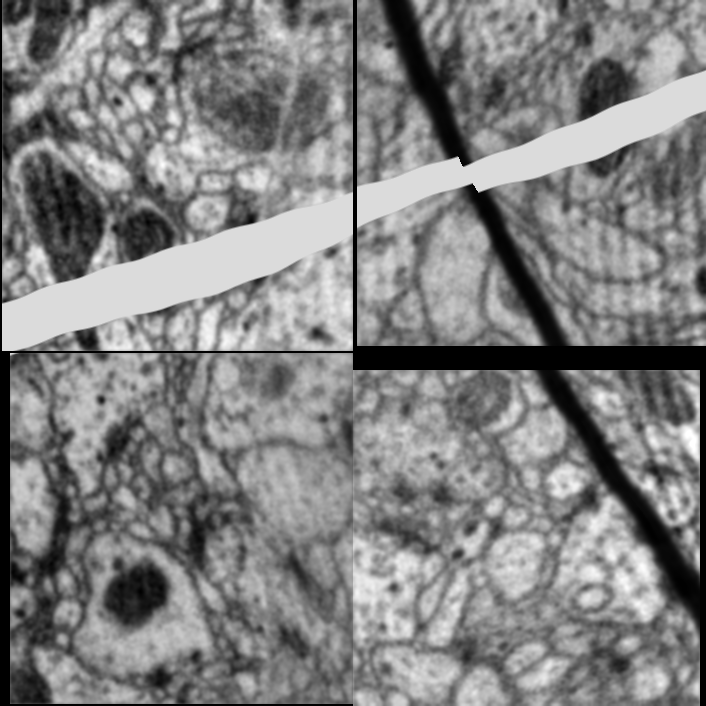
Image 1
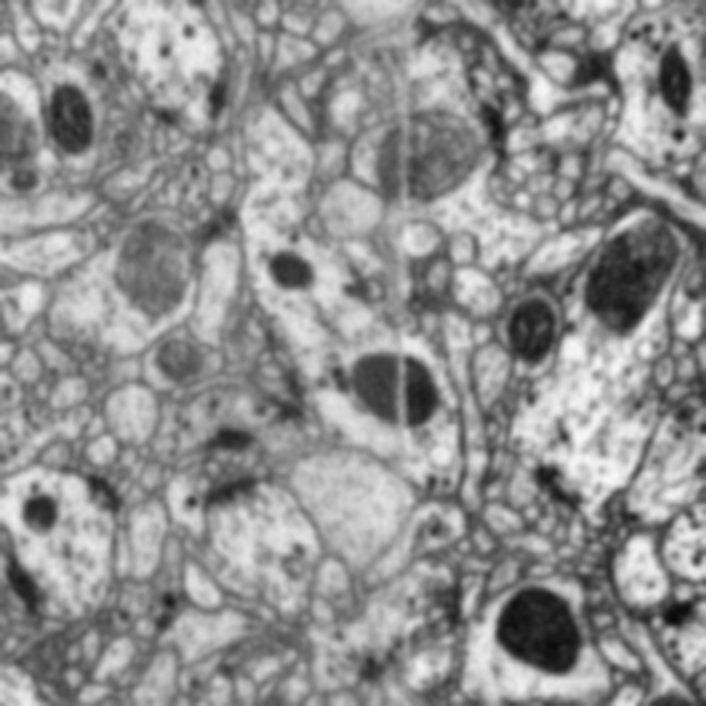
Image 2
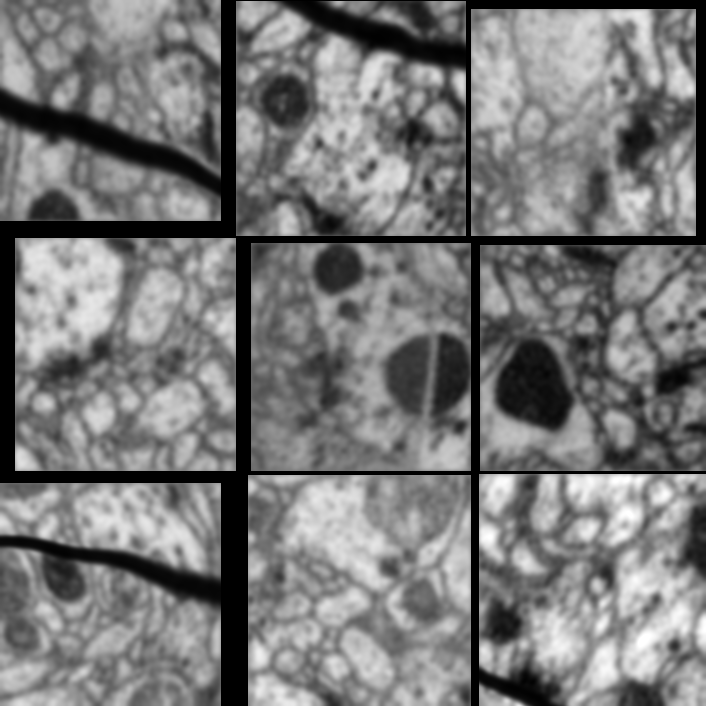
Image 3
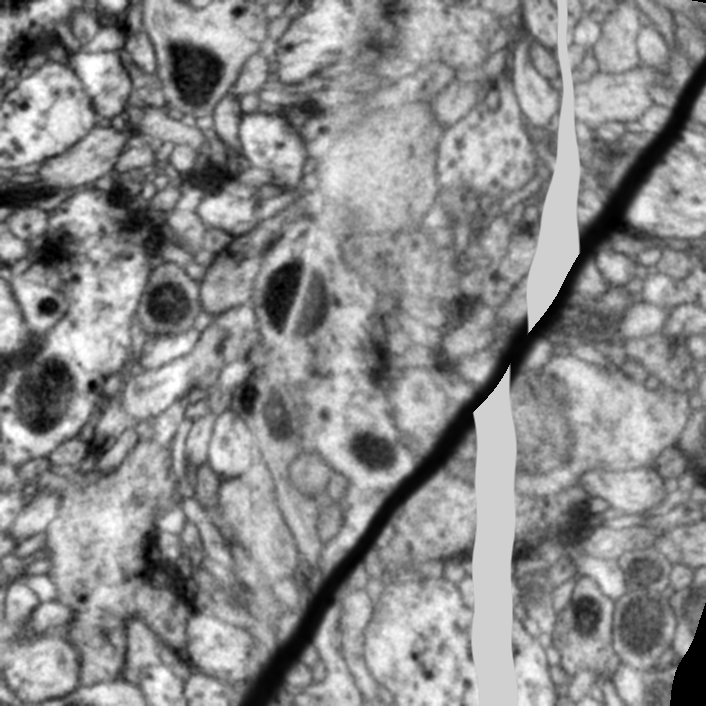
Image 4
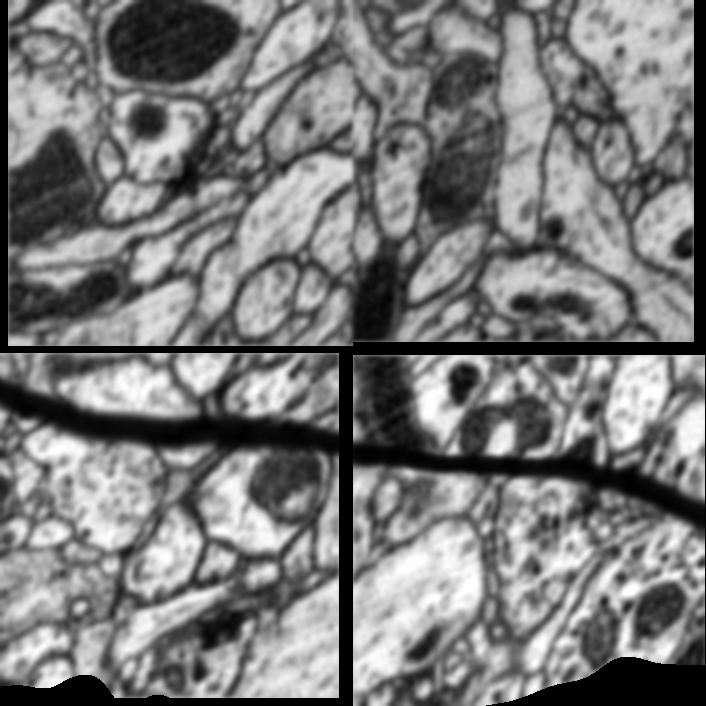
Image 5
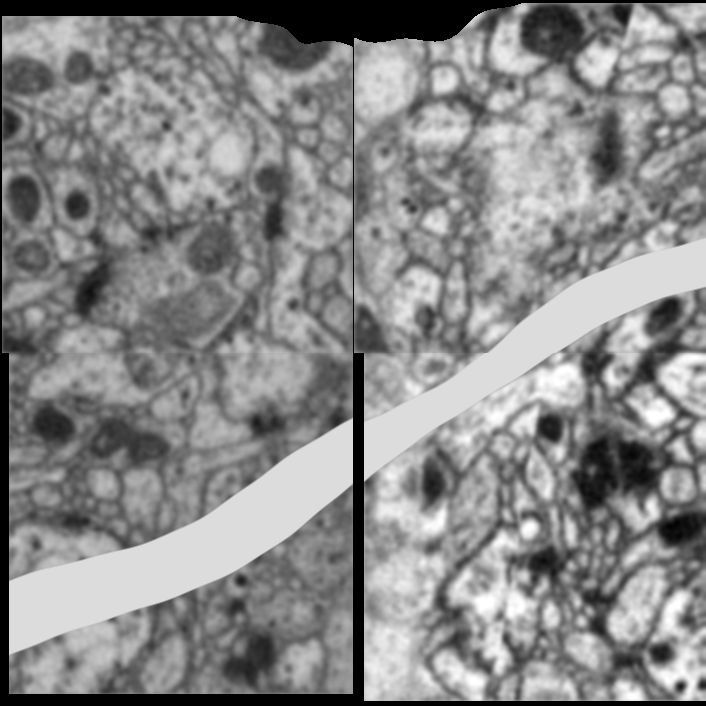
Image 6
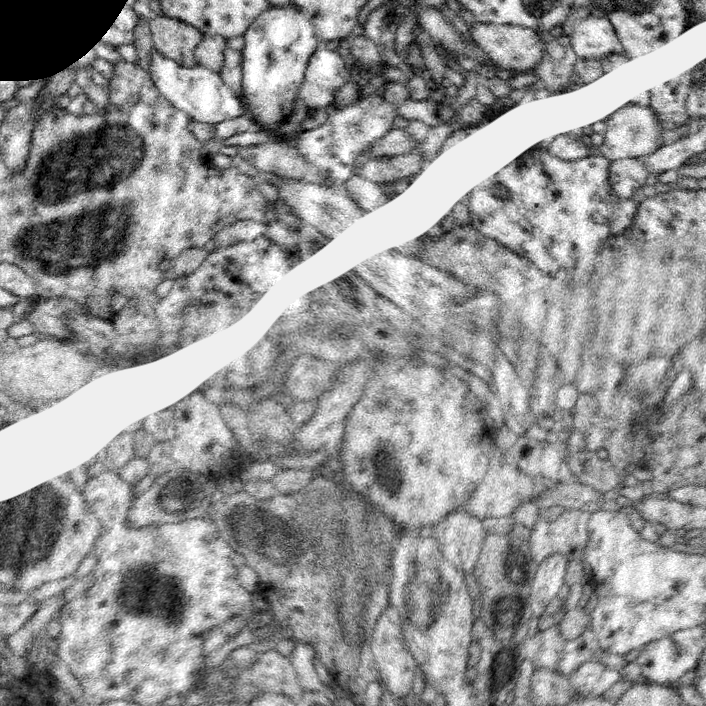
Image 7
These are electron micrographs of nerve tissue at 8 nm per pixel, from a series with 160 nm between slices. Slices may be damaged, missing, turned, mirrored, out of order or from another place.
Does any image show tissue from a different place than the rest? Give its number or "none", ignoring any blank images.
5

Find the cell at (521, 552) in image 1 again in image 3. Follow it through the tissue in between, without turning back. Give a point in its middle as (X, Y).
(158, 291)

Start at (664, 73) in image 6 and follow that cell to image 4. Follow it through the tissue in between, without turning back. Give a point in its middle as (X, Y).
(47, 613)

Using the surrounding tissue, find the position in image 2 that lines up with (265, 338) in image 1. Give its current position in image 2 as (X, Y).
(390, 350)

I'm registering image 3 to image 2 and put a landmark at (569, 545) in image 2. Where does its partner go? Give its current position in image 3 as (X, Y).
(572, 302)

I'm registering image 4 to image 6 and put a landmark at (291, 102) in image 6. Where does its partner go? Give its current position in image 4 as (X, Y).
(312, 680)

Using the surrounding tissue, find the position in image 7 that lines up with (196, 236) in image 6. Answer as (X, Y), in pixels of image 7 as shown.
(258, 554)

